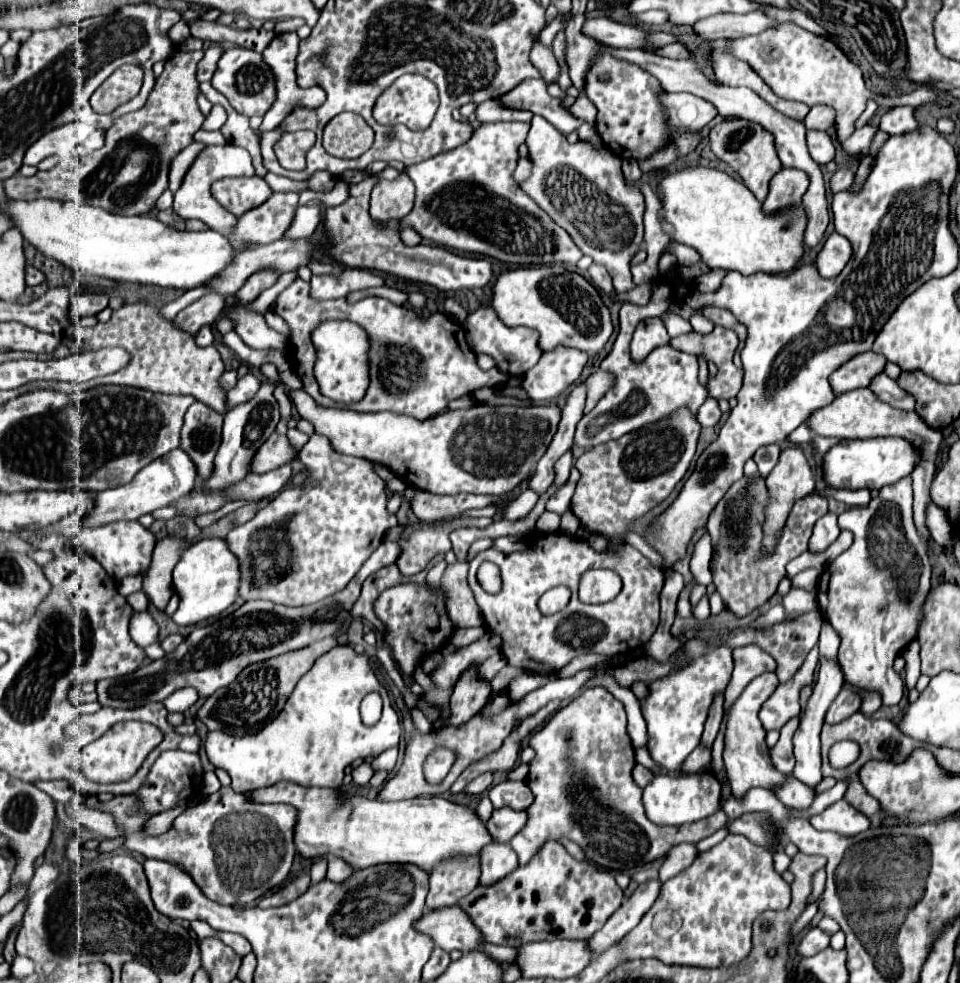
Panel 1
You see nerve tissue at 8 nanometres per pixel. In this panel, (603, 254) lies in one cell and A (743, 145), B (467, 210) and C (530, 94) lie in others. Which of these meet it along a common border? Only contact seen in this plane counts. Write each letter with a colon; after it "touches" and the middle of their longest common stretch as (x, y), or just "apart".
A: apart
B: touches (551, 219)
C: touches (550, 123)

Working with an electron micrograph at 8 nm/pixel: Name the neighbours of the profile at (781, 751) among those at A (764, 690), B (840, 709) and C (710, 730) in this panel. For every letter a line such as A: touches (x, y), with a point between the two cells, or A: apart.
A: touches (773, 765)
B: apart
C: apart

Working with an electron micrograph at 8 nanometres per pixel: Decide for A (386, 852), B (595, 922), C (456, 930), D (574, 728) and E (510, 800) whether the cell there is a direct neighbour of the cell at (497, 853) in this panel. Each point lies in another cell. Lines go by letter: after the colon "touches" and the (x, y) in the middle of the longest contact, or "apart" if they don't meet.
A: touches (484, 846)
B: touches (501, 877)
C: apart
D: touches (514, 852)
E: apart

